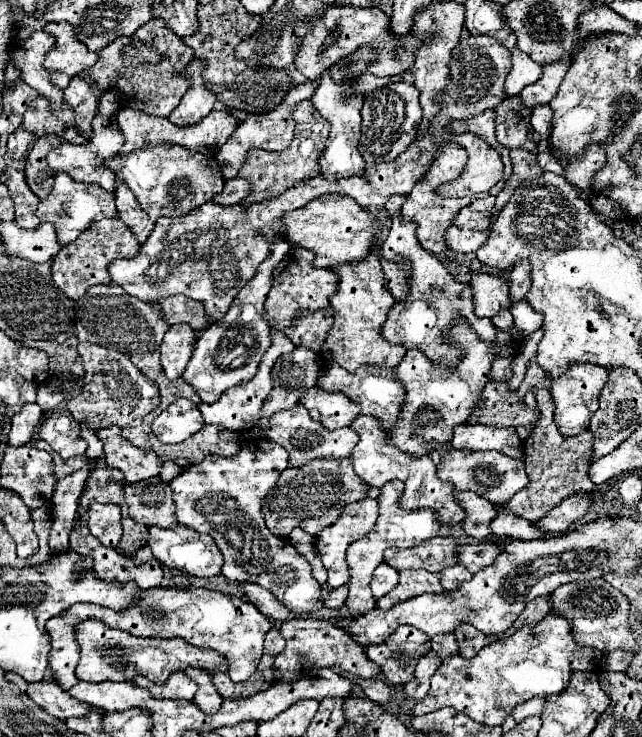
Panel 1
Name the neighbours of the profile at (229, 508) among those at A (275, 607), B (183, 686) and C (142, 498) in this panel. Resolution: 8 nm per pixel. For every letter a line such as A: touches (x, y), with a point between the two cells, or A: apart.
A: touches (271, 593)
B: apart
C: touches (174, 502)

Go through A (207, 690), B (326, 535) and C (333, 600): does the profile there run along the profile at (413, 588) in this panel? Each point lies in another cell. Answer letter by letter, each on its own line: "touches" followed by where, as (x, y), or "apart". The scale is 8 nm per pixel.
A: apart
B: apart
C: apart

